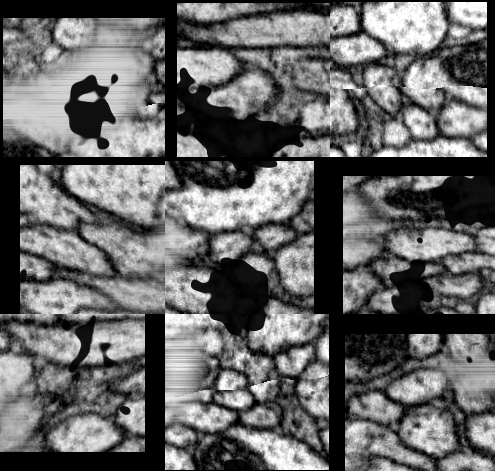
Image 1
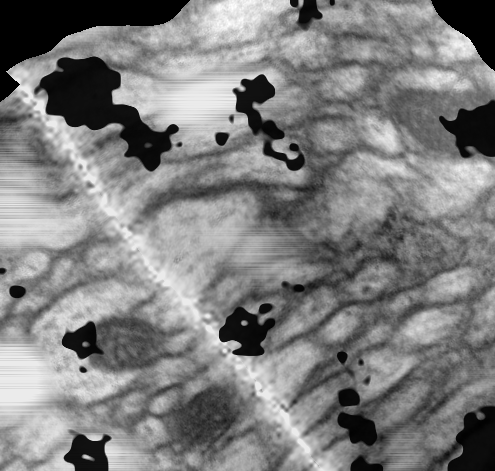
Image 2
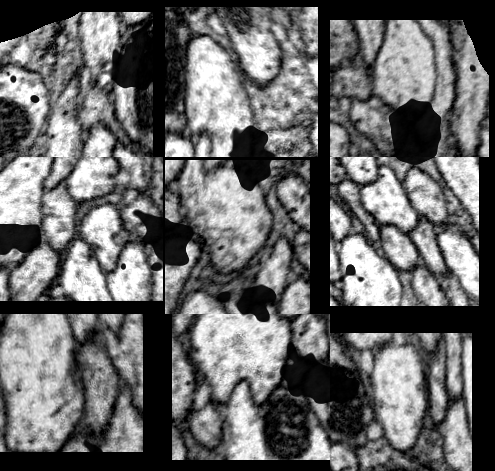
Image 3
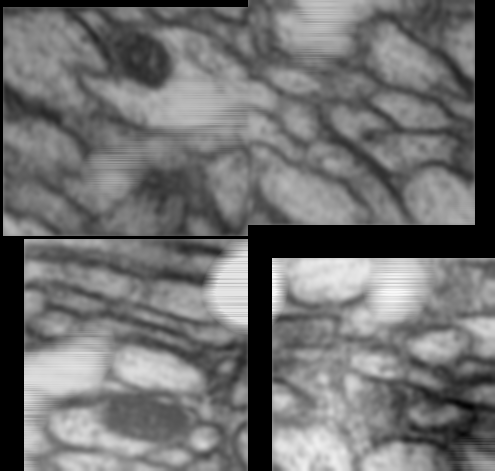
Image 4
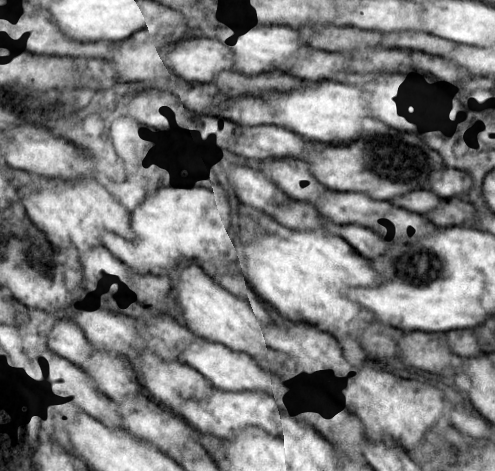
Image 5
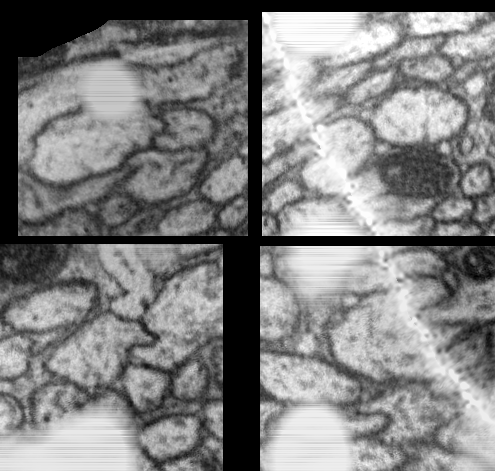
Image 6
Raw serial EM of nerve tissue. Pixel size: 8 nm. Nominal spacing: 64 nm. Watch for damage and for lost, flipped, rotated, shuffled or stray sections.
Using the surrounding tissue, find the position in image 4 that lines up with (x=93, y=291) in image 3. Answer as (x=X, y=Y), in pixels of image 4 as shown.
(x=402, y=144)

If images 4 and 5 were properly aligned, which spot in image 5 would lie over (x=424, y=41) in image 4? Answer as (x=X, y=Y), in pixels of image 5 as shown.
(x=226, y=285)

